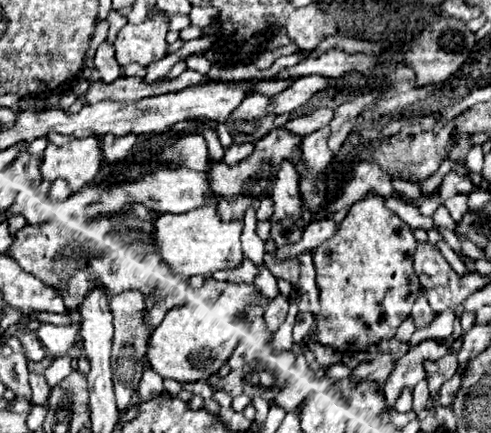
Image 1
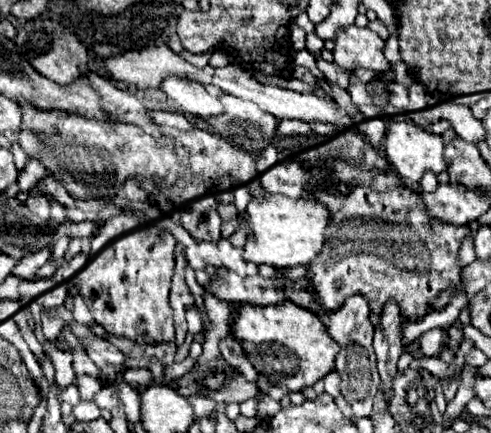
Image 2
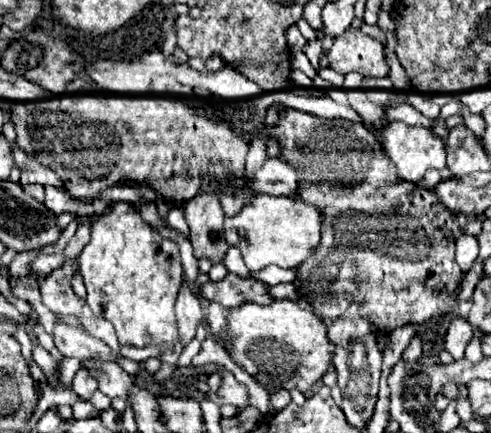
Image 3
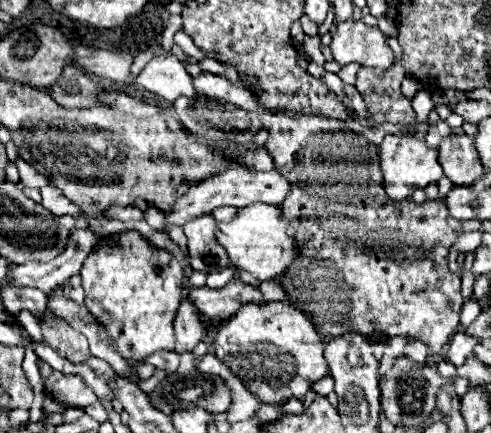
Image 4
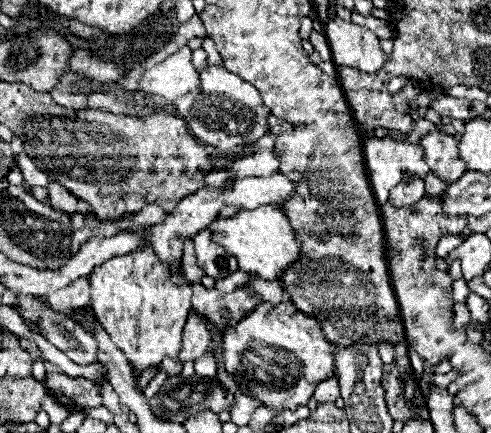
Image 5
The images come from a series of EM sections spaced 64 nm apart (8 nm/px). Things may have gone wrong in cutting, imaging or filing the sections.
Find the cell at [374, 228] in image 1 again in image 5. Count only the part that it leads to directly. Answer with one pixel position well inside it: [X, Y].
[143, 307]

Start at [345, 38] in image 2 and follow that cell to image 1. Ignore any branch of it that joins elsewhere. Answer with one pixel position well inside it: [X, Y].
[144, 43]

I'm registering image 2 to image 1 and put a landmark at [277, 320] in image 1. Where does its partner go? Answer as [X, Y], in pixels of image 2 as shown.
[213, 309]

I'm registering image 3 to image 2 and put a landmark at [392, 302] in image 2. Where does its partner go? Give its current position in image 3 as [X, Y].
[393, 296]

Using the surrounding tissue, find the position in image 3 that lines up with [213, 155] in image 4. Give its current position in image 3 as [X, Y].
[214, 139]

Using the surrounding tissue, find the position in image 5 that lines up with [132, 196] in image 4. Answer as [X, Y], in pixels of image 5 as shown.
[141, 197]

